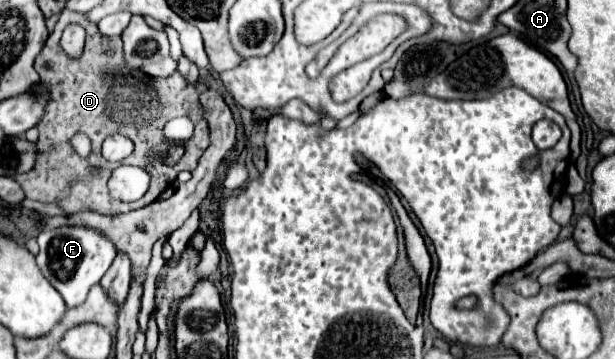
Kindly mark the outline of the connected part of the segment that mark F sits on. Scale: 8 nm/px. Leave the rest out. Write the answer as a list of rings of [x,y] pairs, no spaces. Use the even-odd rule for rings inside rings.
[[[59,227],[53,231],[43,231],[37,235],[37,241],[41,247],[37,255],[37,265],[53,283],[53,287],[61,291],[67,309],[77,307],[85,301],[89,289],[101,281],[117,255],[113,245],[109,245],[109,241],[101,237],[101,233],[81,227]]]

